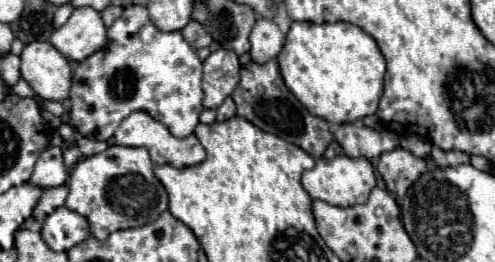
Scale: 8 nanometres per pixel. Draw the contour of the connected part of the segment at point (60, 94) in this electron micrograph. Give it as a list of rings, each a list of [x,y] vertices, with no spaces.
[[[30,42],[24,46],[20,60],[20,76],[38,96],[58,102],[70,96],[70,64],[60,52],[56,52],[56,48],[52,48],[52,44]]]

